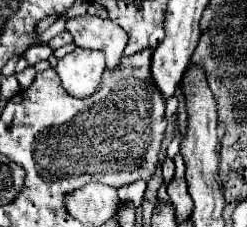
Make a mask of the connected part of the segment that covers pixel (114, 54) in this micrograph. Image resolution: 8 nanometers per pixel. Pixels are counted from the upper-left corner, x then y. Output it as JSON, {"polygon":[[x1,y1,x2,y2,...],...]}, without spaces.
{"polygon":[[79,16,67,22,67,32,81,48,99,50,107,58,107,68,115,68,127,46,127,32,113,20,103,20,97,16]]}

